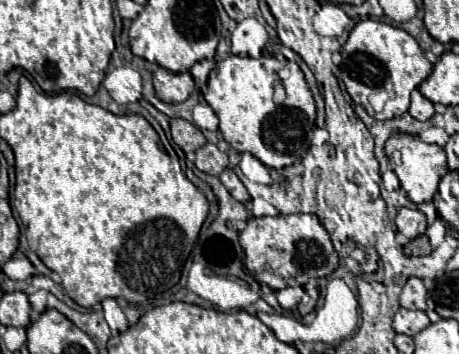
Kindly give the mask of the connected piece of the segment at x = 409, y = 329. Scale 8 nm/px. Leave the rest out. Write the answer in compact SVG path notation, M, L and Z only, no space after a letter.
M400 307L398 313L394 315L394 331L396 333L404 333L414 337L416 333L420 333L422 329L426 329L430 325L430 319L426 317L424 311L412 311L412 309L404 309Z

